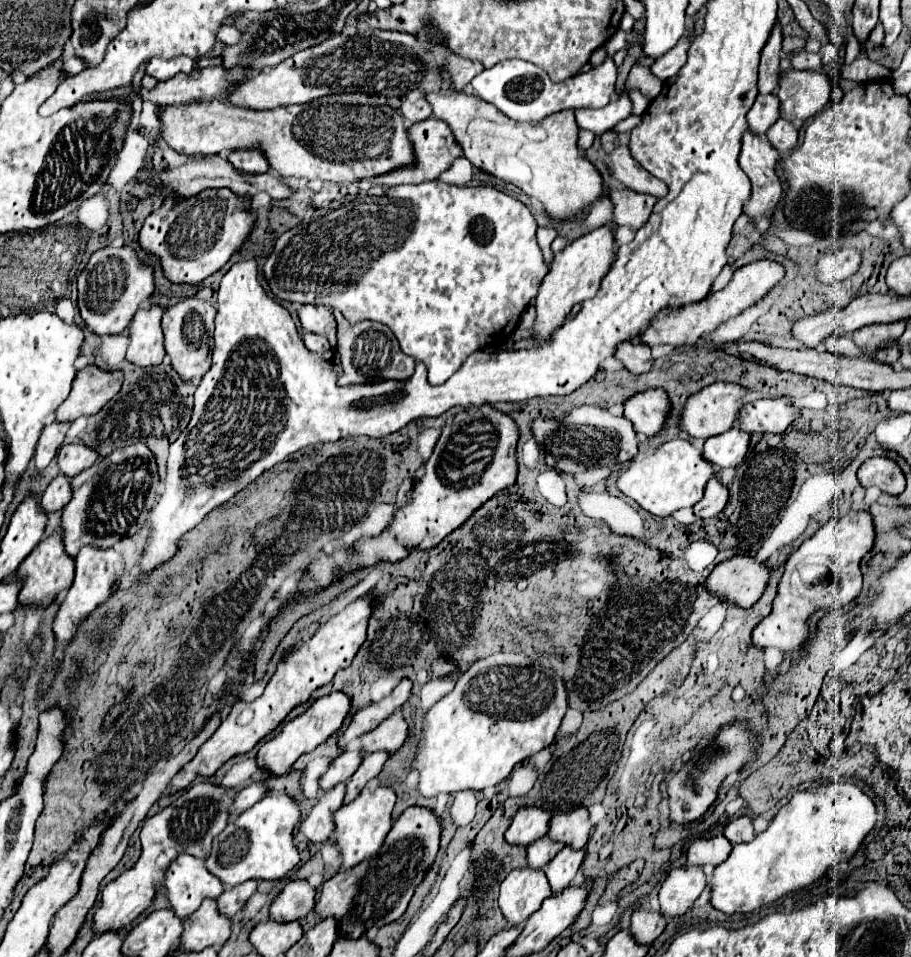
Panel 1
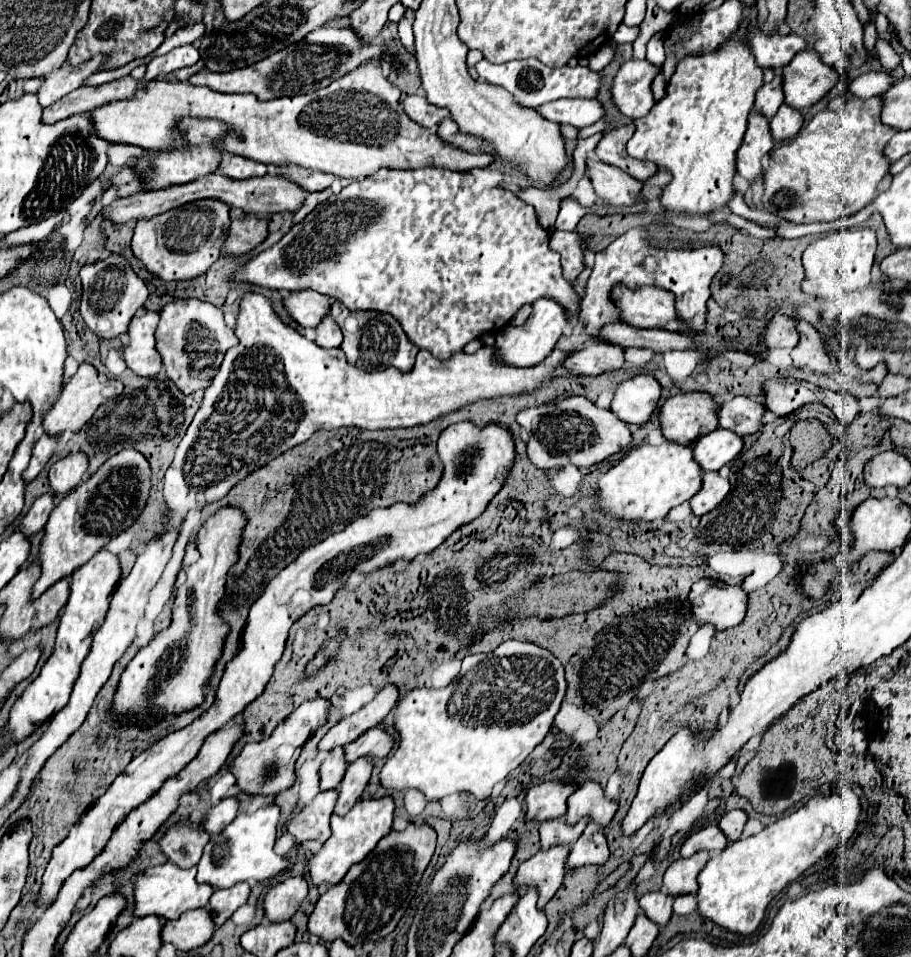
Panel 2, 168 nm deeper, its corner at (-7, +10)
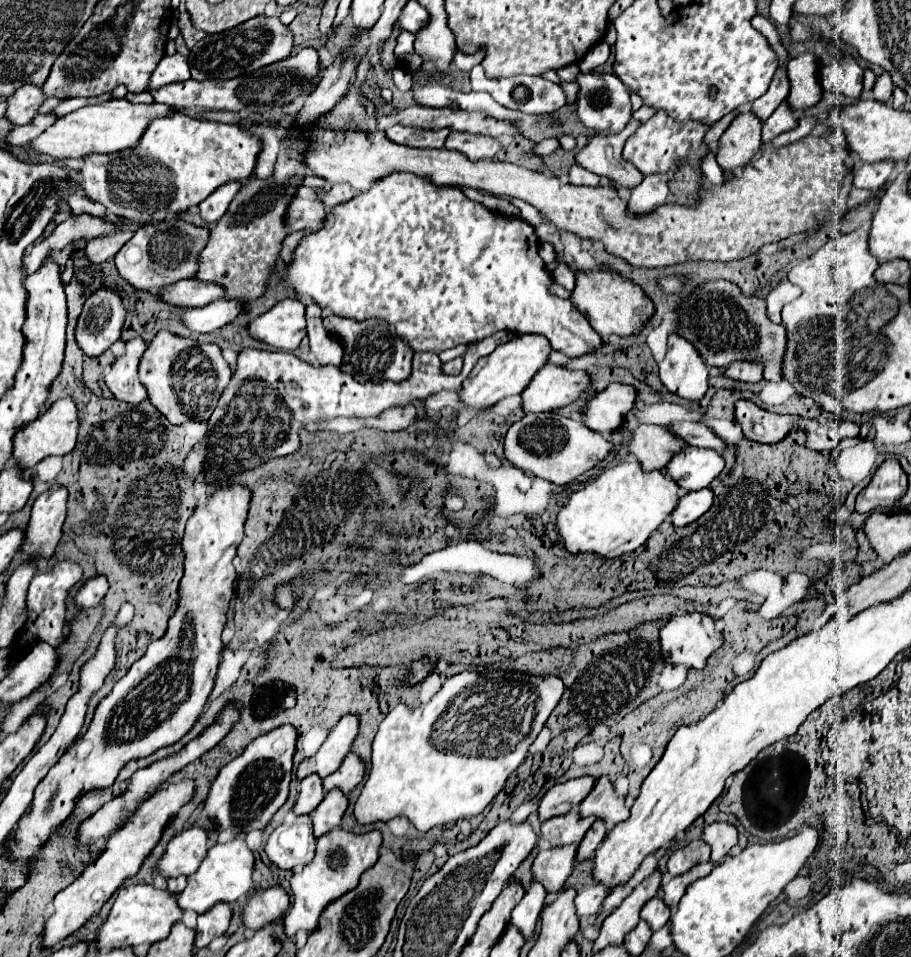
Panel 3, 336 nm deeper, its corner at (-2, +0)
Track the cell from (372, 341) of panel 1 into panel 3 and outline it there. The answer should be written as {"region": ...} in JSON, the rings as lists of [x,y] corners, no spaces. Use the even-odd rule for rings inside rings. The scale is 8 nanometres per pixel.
{"region":[[[326,316],[324,318],[324,328],[334,332],[344,346],[344,358],[340,364],[340,370],[354,376],[360,382],[372,382],[372,380],[392,380],[392,382],[402,382],[410,376],[412,370],[412,356],[414,352],[404,344],[404,340],[396,334],[396,330],[384,322],[384,320],[364,320],[356,322],[350,318],[340,318],[340,316]]]}

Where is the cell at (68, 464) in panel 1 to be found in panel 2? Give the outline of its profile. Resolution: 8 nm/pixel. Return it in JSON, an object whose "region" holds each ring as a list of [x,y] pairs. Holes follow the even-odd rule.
{"region":[[[69,454],[61,460],[57,460],[51,468],[49,468],[49,488],[53,492],[53,496],[65,496],[71,490],[75,490],[79,486],[79,482],[83,480],[83,474],[87,472],[87,458],[85,454]]]}

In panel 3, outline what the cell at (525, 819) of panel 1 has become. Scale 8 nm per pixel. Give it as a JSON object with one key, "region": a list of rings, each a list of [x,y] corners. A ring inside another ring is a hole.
{"region":[[[582,776],[582,778],[574,778],[562,784],[554,784],[542,798],[538,804],[538,822],[546,822],[554,816],[562,816],[568,814],[574,806],[580,804],[580,800],[584,800],[584,796],[592,790],[592,784],[596,782],[596,778],[592,776]]]}

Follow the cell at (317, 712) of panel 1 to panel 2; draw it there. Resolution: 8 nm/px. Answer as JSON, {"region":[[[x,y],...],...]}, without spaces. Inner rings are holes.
{"region":[[[323,698],[303,702],[285,722],[273,730],[273,734],[261,742],[249,742],[243,746],[241,754],[229,764],[229,772],[235,776],[235,782],[241,792],[249,796],[275,796],[283,790],[289,790],[295,784],[295,762],[299,758],[299,750],[313,736],[313,732],[325,724],[329,702]]]}

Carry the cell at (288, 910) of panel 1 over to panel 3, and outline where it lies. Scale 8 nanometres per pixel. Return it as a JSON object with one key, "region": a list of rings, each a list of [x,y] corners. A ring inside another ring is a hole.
{"region":[[[272,886],[272,888],[256,892],[248,900],[248,904],[244,906],[242,920],[244,920],[246,928],[260,930],[260,928],[268,926],[270,922],[278,920],[280,916],[284,916],[288,906],[290,906],[290,896],[286,894],[286,890]]]}

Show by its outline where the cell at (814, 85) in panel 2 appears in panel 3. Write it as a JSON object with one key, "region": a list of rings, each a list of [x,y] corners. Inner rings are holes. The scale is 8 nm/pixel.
{"region":[[[802,54],[792,58],[786,66],[790,78],[790,94],[786,104],[792,110],[808,110],[822,98],[822,86],[818,80],[818,60],[814,54]]]}

